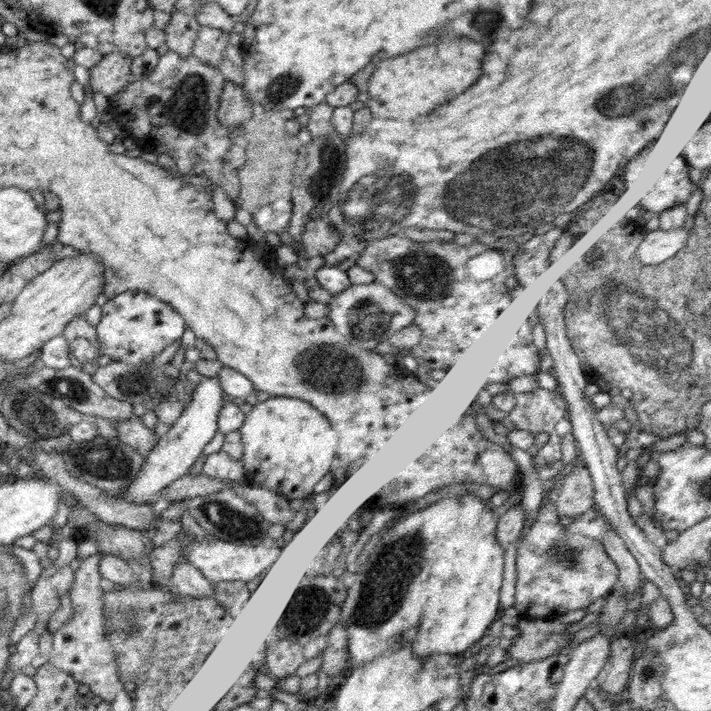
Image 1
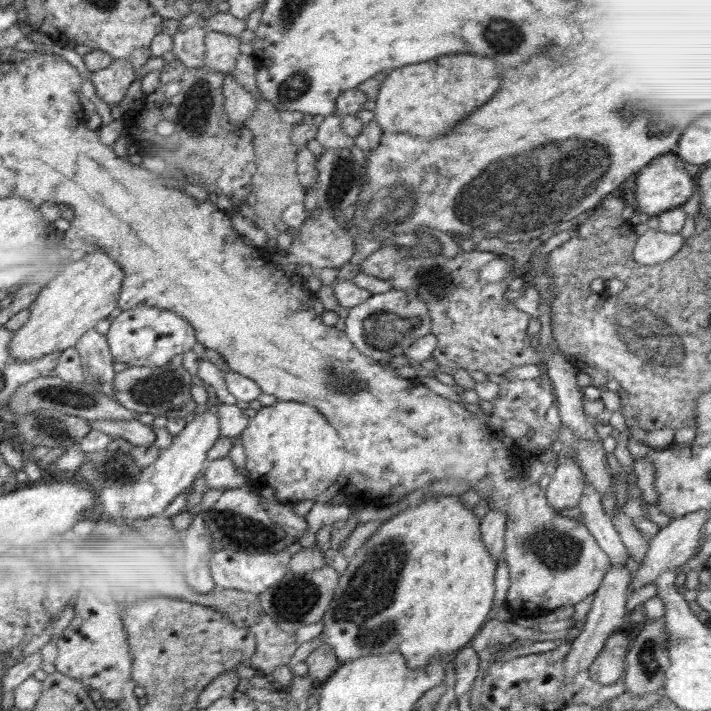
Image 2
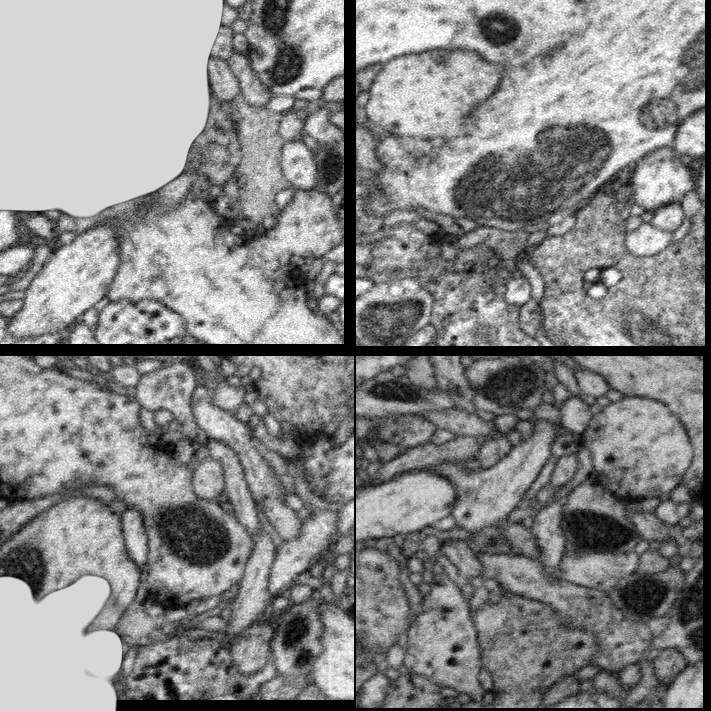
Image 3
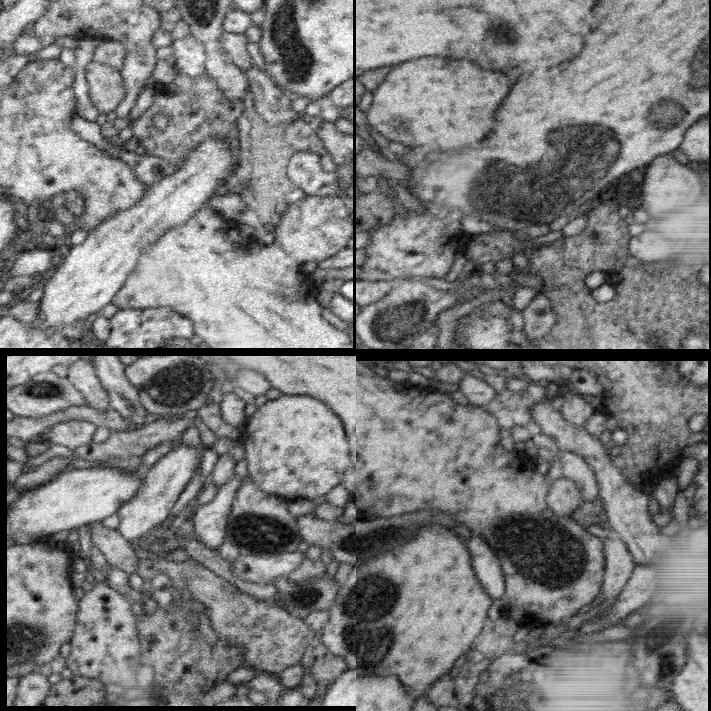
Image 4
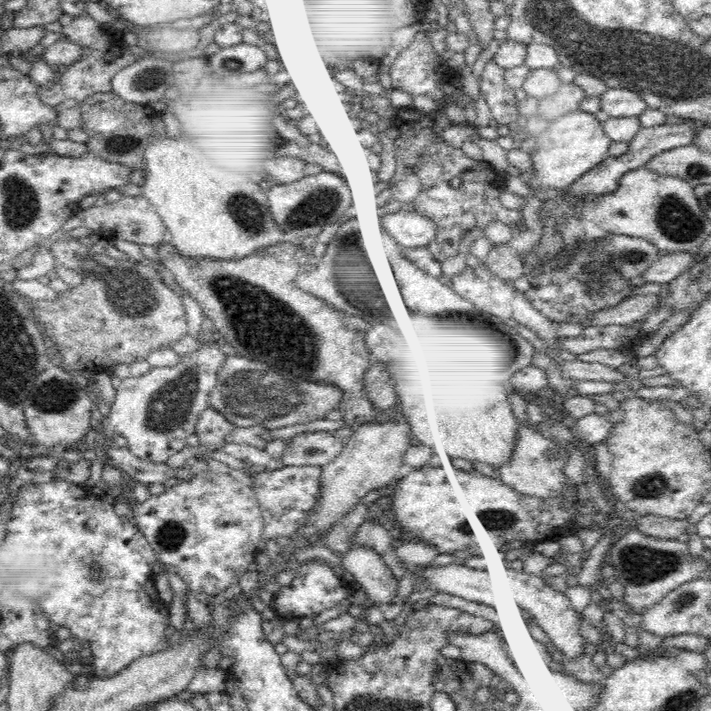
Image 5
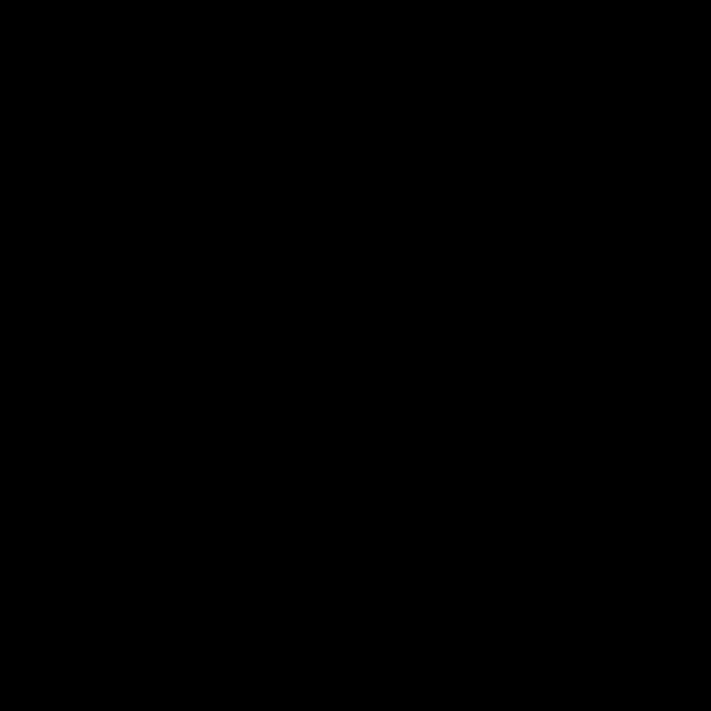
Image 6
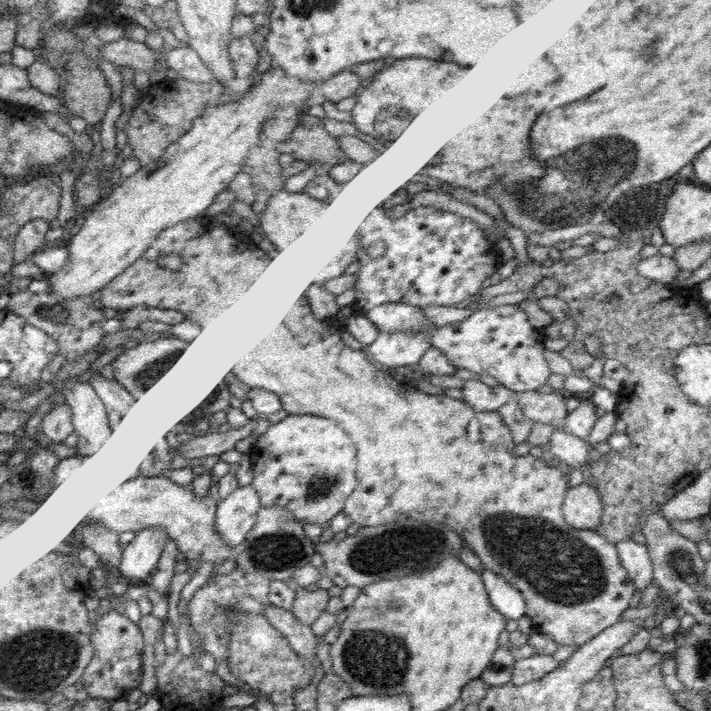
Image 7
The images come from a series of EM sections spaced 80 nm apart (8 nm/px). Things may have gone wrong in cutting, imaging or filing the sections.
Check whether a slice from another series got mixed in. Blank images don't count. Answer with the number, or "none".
5

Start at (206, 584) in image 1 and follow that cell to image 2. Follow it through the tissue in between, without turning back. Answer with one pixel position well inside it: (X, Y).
(196, 550)

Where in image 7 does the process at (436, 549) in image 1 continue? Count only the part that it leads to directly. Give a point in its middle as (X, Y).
(422, 637)

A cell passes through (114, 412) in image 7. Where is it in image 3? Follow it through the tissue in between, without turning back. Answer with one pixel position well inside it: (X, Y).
(450, 375)

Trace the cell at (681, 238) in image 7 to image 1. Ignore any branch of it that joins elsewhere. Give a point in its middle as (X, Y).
(666, 184)

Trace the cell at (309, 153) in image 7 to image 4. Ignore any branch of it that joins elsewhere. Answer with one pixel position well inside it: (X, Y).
(303, 135)

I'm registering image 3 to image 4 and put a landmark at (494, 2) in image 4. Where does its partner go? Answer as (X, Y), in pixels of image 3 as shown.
(489, 0)

